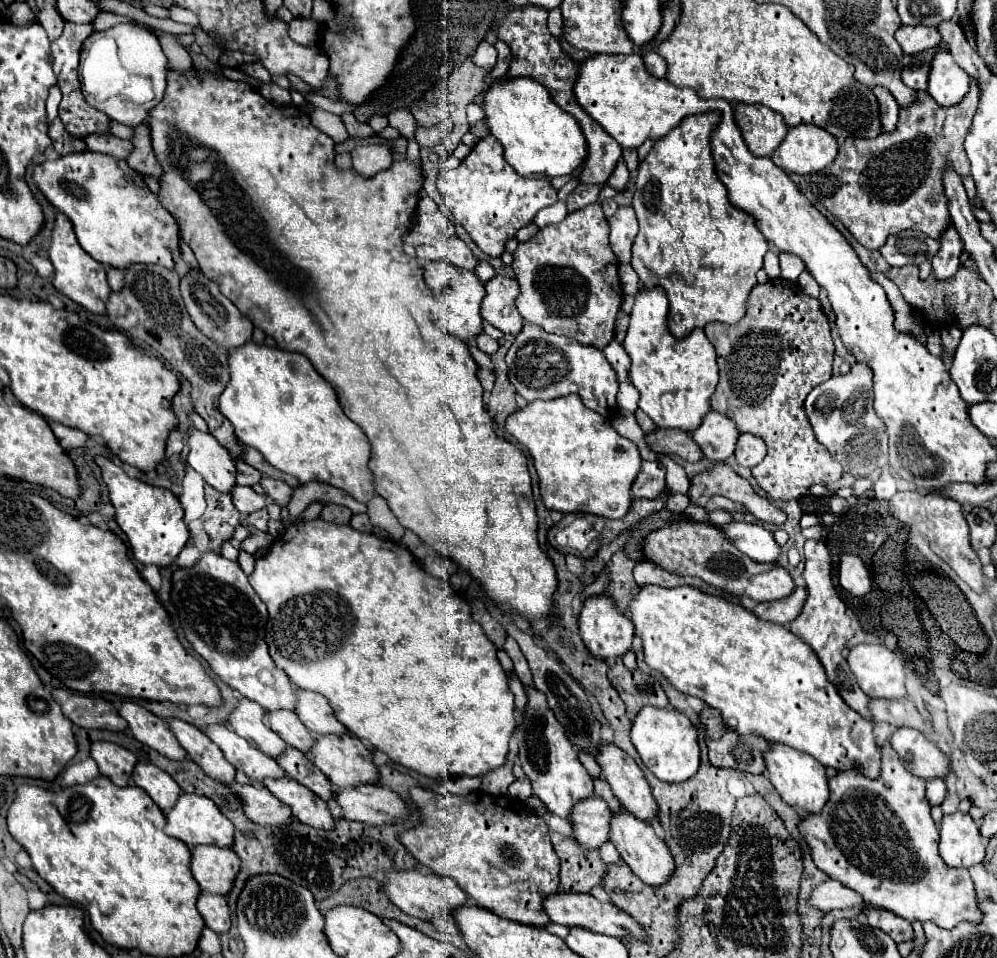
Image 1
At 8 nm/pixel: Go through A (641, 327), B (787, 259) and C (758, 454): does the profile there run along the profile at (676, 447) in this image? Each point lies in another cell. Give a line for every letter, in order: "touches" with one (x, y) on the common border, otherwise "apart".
A: touches (676, 429)
B: apart
C: apart

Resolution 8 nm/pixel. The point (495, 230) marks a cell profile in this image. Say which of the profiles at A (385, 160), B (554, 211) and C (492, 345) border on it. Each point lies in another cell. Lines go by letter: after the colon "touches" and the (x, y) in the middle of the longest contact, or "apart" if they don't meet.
A: apart
B: touches (542, 208)
C: apart

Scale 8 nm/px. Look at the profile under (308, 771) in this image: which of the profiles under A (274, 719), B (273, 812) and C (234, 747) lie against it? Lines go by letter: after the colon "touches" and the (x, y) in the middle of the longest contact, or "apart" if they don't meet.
A: touches (298, 749)
B: apart
C: touches (280, 766)

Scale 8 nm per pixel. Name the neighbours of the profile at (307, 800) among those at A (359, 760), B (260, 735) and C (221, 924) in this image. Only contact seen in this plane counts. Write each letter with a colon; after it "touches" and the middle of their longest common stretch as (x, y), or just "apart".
A: apart
B: apart
C: apart

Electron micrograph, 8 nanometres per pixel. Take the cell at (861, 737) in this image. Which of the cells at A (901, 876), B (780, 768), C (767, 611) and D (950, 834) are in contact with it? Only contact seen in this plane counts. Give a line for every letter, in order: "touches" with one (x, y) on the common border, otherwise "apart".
A: touches (861, 772)
B: touches (800, 751)
C: touches (765, 620)
D: apart

